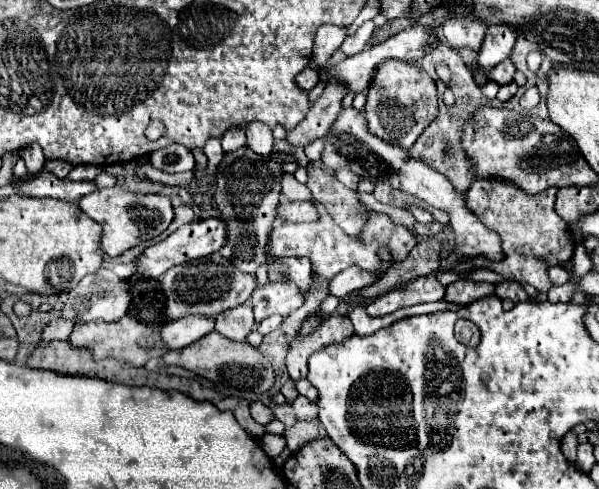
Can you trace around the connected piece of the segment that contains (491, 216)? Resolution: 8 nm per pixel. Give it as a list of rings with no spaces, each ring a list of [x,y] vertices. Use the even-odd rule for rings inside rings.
[[[475,179],[471,189],[467,191],[467,207],[471,213],[499,233],[503,245],[503,261],[483,261],[483,257],[475,257],[473,265],[477,269],[489,269],[499,273],[505,279],[515,279],[519,283],[529,283],[537,291],[547,293],[551,281],[547,277],[547,269],[551,265],[567,263],[575,251],[575,239],[569,225],[557,217],[555,205],[557,189],[545,189],[539,195],[527,195],[523,189],[511,185],[509,181],[491,181],[491,179]]]

